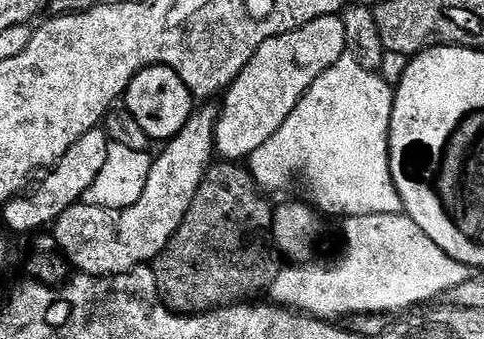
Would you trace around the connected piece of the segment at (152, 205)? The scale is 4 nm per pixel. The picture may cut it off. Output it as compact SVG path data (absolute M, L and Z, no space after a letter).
M209 106L198 107L183 130L162 147L165 149L161 157L158 155L153 161L139 202L120 210L82 202L67 209L52 225L51 233L57 239L60 255L78 273L102 277L134 272L153 261L167 242L171 242L175 230L179 230L183 218L187 218L187 210L191 210L195 194L205 181L205 173L215 160L219 112L216 107L205 107Z

